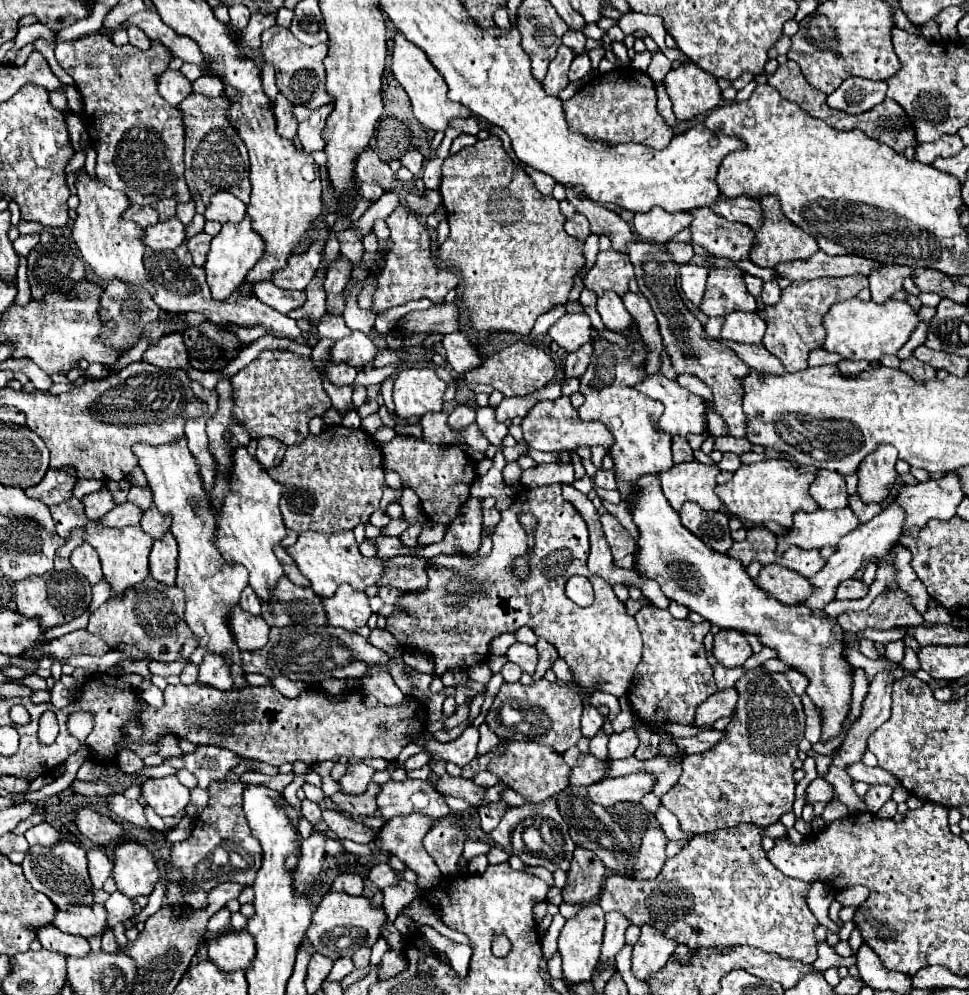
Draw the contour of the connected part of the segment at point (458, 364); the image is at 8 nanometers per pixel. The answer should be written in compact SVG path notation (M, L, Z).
M462 332L446 334L442 344L448 352L448 362L456 374L466 374L472 368L478 368L484 360L474 342L470 342L470 338Z

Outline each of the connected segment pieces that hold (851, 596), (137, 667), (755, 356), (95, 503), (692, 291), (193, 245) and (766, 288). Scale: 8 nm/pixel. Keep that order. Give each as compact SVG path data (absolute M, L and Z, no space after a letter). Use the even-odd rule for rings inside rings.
M850 578L850 580L844 580L844 582L838 584L836 598L838 600L846 600L846 598L848 600L856 600L856 598L864 598L866 592L868 592L868 586L862 580Z
M124 660L122 666L124 666L124 670L126 670L128 674L130 674L130 672L138 672L138 674L142 674L144 678L150 678L148 660L136 660L136 662L128 662L128 660Z
M724 342L738 358L742 358L742 362L746 362L750 368L756 370L766 370L766 372L774 372L774 374L782 374L784 366L778 358L774 358L762 344L758 346L750 346L750 344L736 344L736 342Z
M100 488L100 490L84 496L82 502L84 502L84 506L86 506L86 516L88 516L90 520L100 520L106 512L110 512L110 510L116 506L114 496L110 494L108 488Z
M678 266L678 276L680 276L680 286L682 292L686 294L686 298L694 304L700 306L702 298L704 298L704 286L706 286L706 278L708 278L708 270L702 266Z
M200 232L198 236L188 240L188 250L194 256L194 266L204 266L208 250L210 250L210 240L212 236L208 236L206 232Z
M776 280L764 282L764 284L762 284L762 294L760 294L760 298L762 298L762 302L764 302L766 306L776 304L776 302L780 300L780 286L778 286L778 282L776 282Z

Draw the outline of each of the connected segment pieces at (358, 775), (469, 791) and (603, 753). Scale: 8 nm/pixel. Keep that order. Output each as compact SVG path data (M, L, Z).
M354 764L354 766L346 768L346 774L338 780L340 792L342 794L362 794L362 792L366 792L366 786L368 786L372 774L374 774L374 770L366 764Z
M450 774L438 776L438 780L432 786L442 796L456 796L456 798L462 798L462 800L474 804L474 806L478 806L482 802L482 796L484 796L484 788L478 788L472 780L452 778Z
M600 728L596 732L596 736L592 738L592 742L590 742L590 754L594 754L600 760L606 760L608 758L608 746L606 746L606 742L608 742L608 734Z

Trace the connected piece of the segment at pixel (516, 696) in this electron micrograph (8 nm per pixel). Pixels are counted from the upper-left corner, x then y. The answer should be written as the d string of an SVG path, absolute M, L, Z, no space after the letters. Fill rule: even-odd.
M538 680L532 686L520 682L502 684L498 696L494 698L492 708L486 714L486 722L492 732L502 740L522 740L538 742L554 748L556 752L566 752L570 746L576 746L582 738L580 734L580 716L582 716L582 698L568 686L550 684L548 680ZM508 712L508 718L506 718Z

